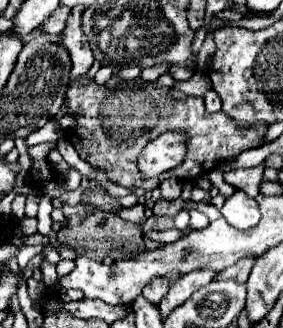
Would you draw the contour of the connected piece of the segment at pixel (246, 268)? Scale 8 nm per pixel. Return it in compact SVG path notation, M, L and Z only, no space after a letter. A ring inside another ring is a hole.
M252 257L240 259L240 263L234 263L234 267L230 267L230 269L226 269L226 271L218 273L216 279L228 279L228 277L234 277L236 281L246 283L246 279L248 279L248 275L250 275L250 271L252 271L252 263L254 263L254 261L256 261L256 259L252 259Z

